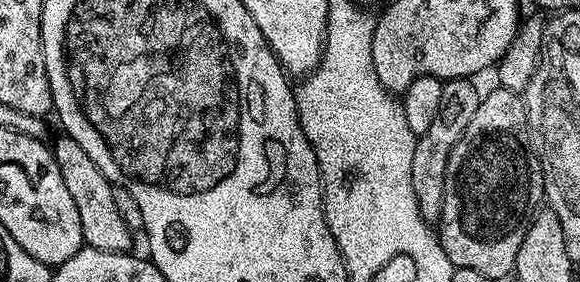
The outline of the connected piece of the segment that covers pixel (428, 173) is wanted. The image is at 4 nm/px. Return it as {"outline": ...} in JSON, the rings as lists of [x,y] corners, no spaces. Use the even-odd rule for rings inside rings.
{"outline":[[[449,78],[442,88],[442,101],[438,108],[438,116],[429,131],[419,135],[414,148],[414,160],[410,163],[410,184],[414,184],[414,196],[418,200],[418,212],[429,224],[440,221],[442,212],[442,196],[446,184],[446,164],[450,160],[450,152],[458,144],[462,132],[466,132],[466,124],[470,124],[474,112],[478,112],[481,91],[476,91],[475,81],[466,78]]]}

